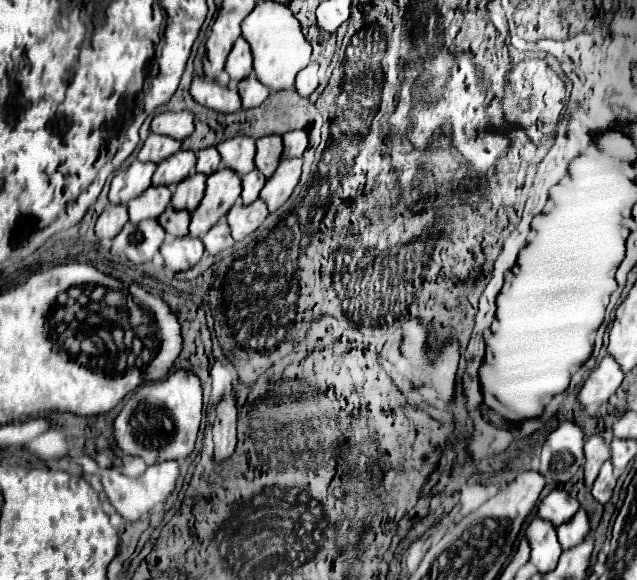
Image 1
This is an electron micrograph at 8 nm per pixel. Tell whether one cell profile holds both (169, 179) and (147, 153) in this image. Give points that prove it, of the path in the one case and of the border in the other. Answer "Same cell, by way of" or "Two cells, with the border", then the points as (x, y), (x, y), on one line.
Two cells, with the border (156, 165), (163, 163), (163, 160), (167, 160), (169, 156), (174, 156), (175, 152), (179, 152), (179, 150), (181, 149)

